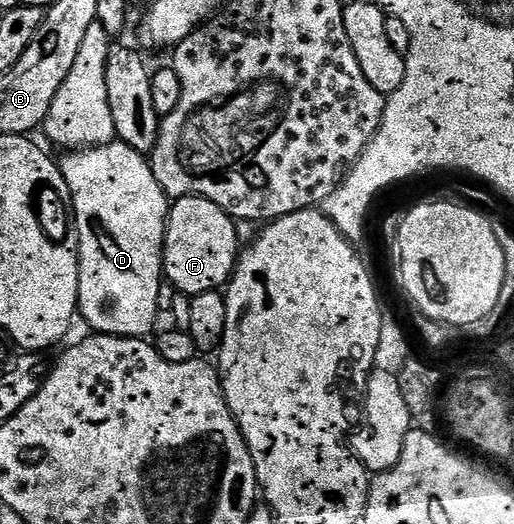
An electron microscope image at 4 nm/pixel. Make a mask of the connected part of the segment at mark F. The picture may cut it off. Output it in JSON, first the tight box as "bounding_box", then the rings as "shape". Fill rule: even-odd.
{"bounding_box":[163,196,241,297],"shape":[[[180,196],[167,213],[167,233],[163,239],[165,280],[176,293],[188,297],[222,289],[230,281],[241,255],[236,221],[209,198]]]}

